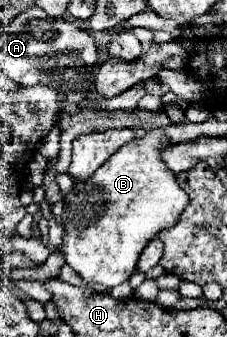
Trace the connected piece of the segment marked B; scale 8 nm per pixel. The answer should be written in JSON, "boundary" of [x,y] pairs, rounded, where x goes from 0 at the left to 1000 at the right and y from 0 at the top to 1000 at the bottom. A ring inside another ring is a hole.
{"boundary":[[[652,392],[634,409],[599,409],[493,457],[493,469],[423,510],[388,540],[326,540],[317,564],[282,582],[273,665],[291,677],[264,742],[291,760],[291,783],[379,837],[441,843],[458,855],[555,837],[599,801],[617,742],[670,712],[696,682],[767,671],[828,605],[828,576],[775,546],[775,522],[705,469],[705,439],[740,433],[749,415],[714,392]]]}

